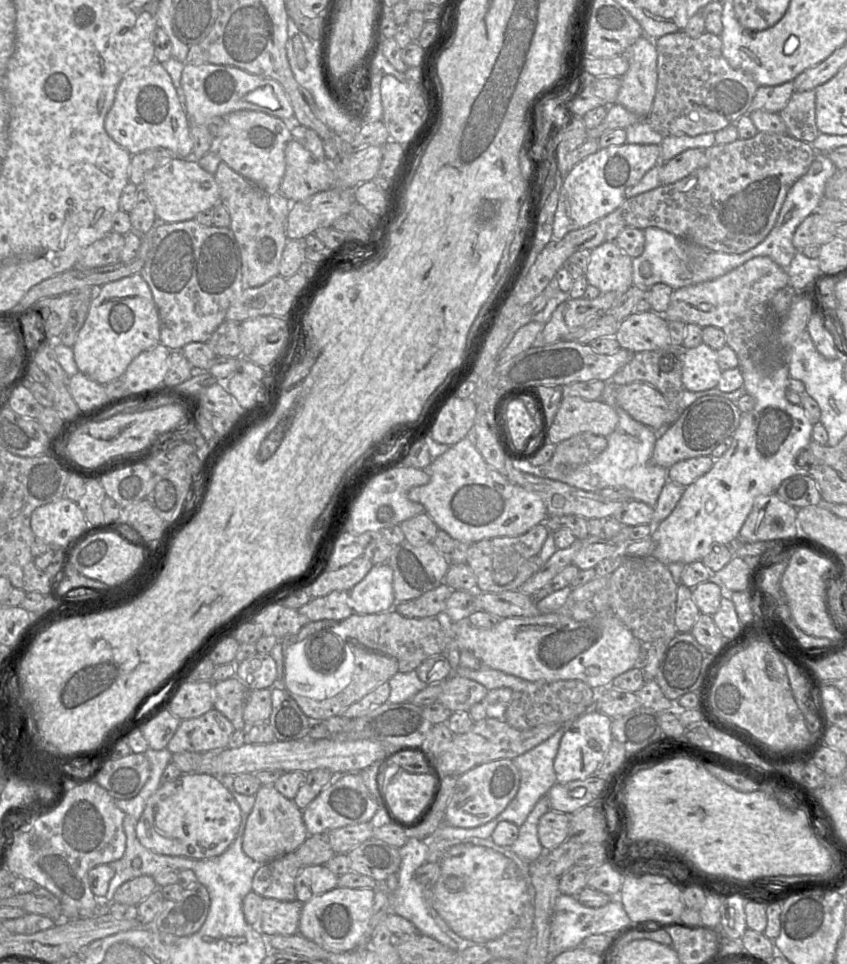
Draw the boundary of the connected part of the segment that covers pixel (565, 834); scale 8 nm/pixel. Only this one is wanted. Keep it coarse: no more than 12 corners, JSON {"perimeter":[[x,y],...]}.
{"perimeter":[[550,809],[538,838],[551,851],[569,837],[570,816]]}

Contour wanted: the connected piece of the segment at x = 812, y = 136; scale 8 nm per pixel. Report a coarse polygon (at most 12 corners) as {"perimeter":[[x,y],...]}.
{"perimeter":[[815,91],[792,94],[778,113],[787,134],[813,143]]}

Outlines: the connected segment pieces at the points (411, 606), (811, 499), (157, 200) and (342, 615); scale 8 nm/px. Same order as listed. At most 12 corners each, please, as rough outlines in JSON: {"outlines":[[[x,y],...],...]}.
{"outlines":[[[442,582],[394,609],[408,618],[442,616],[452,591]],[[809,475],[784,480],[776,494],[796,509],[822,500]],[[167,159],[139,186],[158,222],[192,220],[220,202],[215,176]],[[348,591],[313,598],[298,611],[310,621],[342,621],[354,613]]]}

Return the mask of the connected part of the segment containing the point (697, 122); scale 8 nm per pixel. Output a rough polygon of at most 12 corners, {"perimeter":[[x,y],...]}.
{"perimeter":[[720,36],[653,41],[647,122],[694,137],[749,115],[759,85]]}

